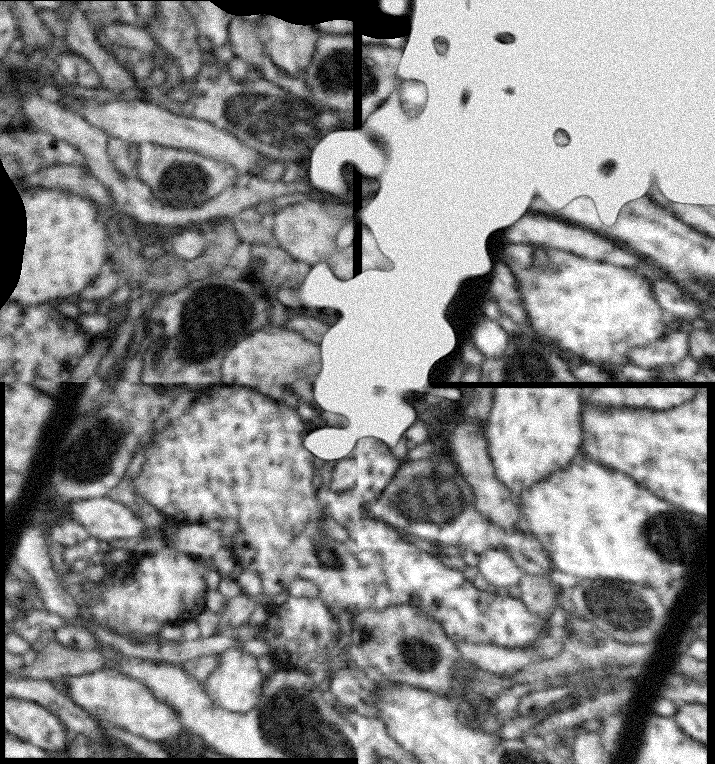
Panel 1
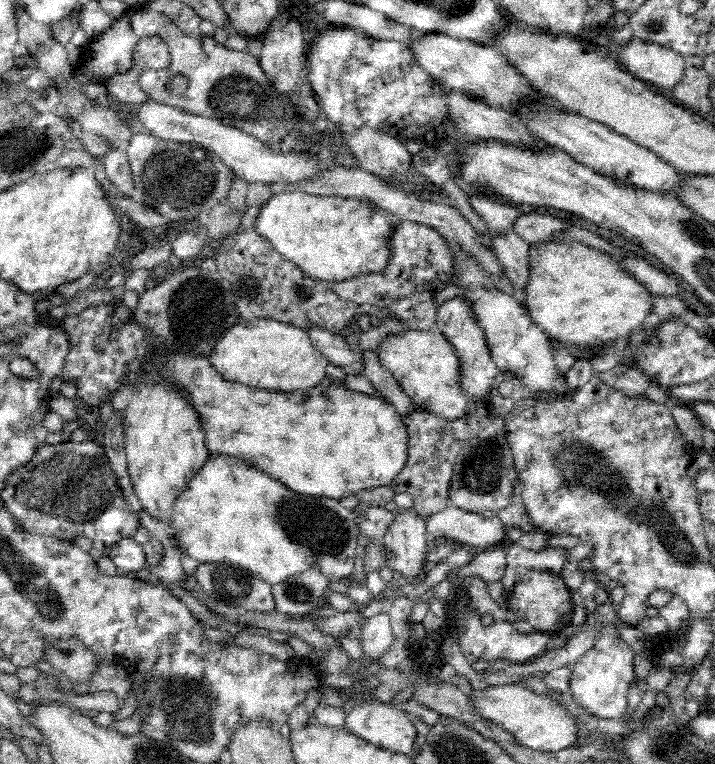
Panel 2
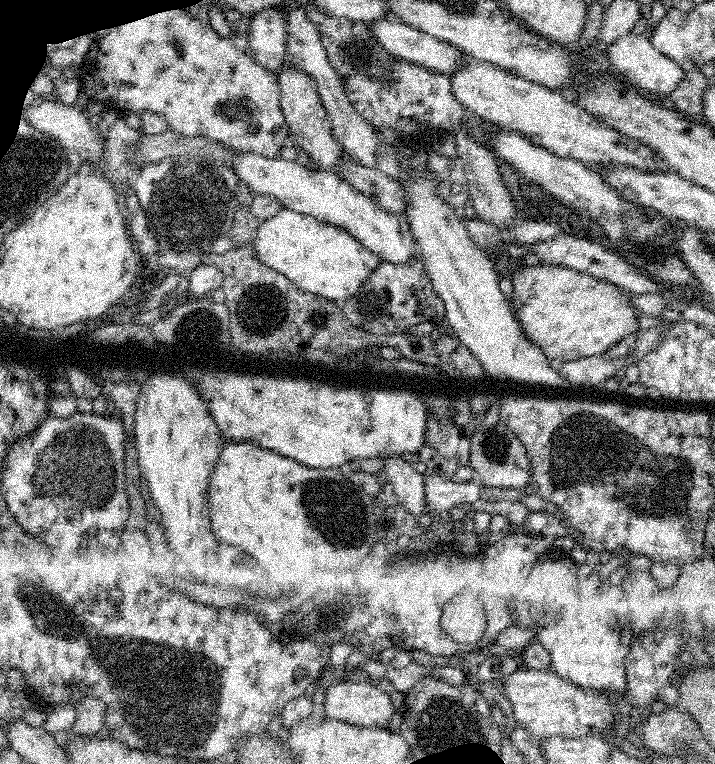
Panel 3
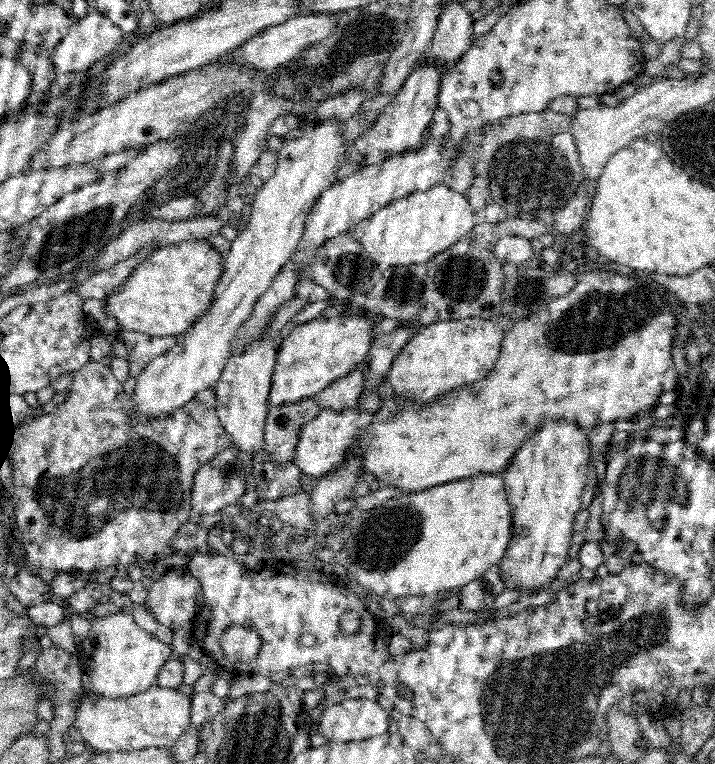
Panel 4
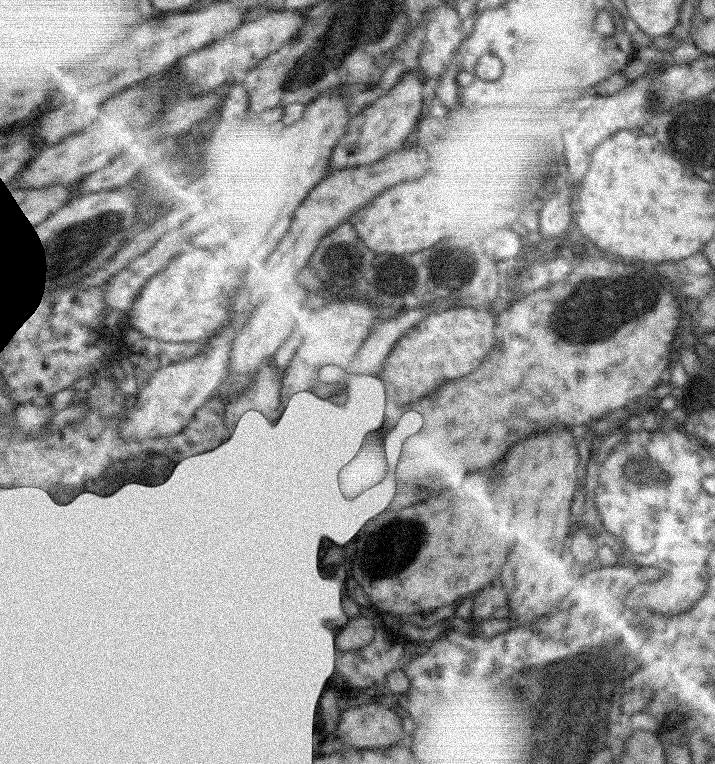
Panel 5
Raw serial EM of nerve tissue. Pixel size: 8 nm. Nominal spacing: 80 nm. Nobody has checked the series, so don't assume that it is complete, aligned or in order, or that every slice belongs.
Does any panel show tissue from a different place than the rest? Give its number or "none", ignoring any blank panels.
none

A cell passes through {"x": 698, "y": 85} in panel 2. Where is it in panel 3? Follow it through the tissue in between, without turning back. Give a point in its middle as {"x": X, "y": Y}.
{"x": 685, "y": 97}

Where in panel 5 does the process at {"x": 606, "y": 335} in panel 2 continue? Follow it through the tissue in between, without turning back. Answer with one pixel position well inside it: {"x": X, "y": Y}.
{"x": 193, "y": 299}

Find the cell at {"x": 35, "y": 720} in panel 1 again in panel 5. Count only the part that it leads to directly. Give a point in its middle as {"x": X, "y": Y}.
{"x": 372, "y": 725}

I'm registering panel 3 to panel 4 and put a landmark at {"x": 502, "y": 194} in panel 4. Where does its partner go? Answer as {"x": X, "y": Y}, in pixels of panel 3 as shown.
{"x": 221, "y": 219}

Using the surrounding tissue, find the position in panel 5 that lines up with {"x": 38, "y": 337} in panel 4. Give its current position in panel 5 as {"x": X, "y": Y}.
{"x": 46, "y": 345}

